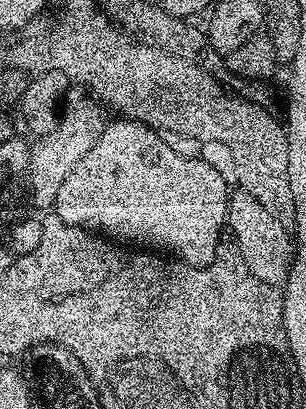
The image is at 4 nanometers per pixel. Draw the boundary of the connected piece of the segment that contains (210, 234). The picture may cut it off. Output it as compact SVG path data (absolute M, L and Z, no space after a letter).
M116 120L106 124L95 147L91 147L91 151L87 151L71 175L63 179L63 187L59 187L57 196L55 216L71 227L87 229L106 239L128 243L138 250L156 251L197 269L207 267L215 259L223 241L221 229L223 233L227 225L231 186L223 183L223 178L200 157L183 158L171 151L163 143L158 130L137 121Z

